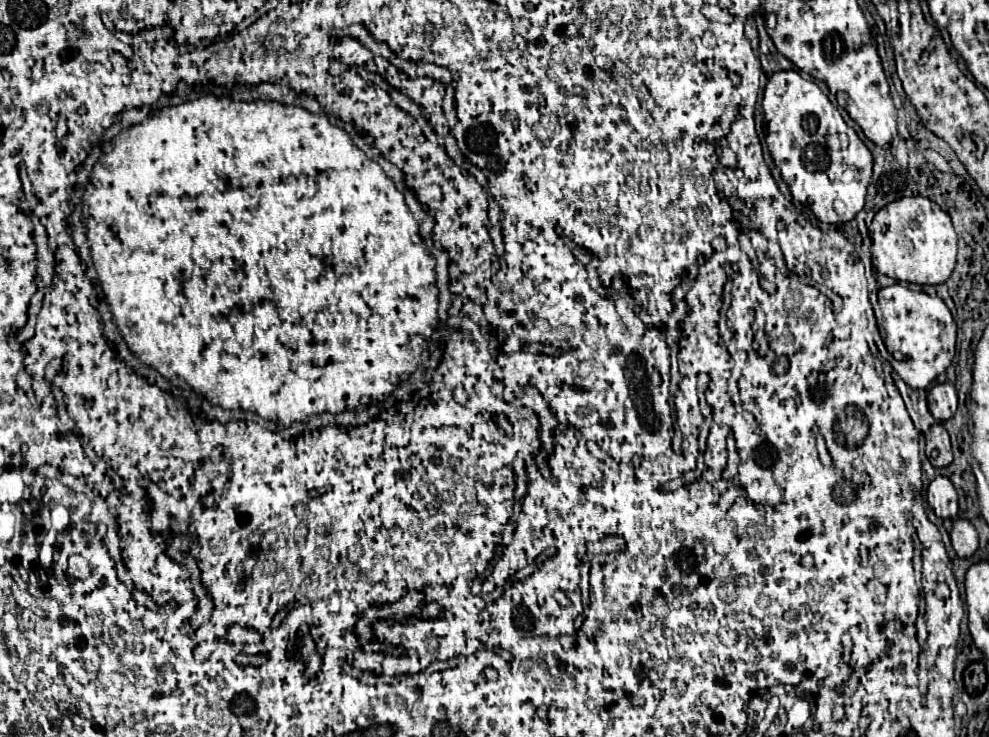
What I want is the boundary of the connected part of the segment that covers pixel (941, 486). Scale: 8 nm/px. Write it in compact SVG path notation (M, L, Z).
M938 475L928 485L928 503L942 519L954 519L958 515L958 493L948 477Z

